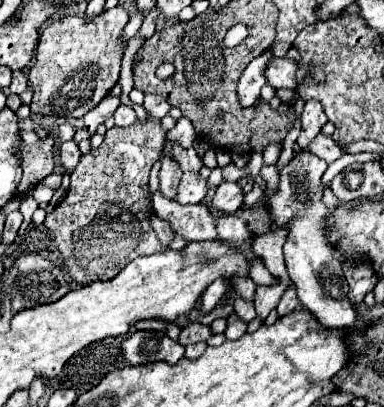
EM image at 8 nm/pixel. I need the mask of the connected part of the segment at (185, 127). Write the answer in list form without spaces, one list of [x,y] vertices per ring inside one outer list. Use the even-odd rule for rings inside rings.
[[[182,118],[182,120],[178,120],[178,124],[172,128],[172,130],[168,130],[168,136],[166,136],[168,140],[180,140],[180,144],[184,146],[184,148],[188,148],[188,146],[192,146],[192,142],[194,142],[194,126],[190,124],[190,120],[186,120],[186,118]]]

